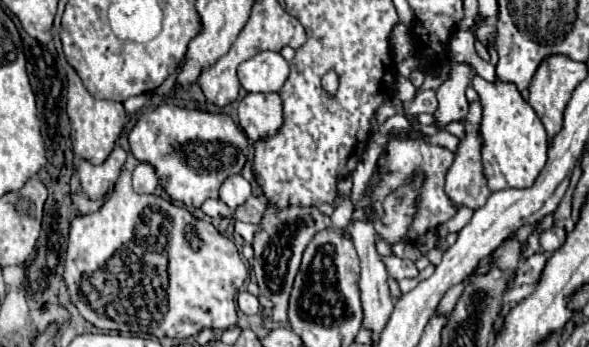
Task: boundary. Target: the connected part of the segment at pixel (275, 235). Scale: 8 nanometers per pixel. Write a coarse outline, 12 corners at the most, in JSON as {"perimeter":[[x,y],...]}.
{"perimeter":[[267,208],[253,272],[271,318],[287,300],[311,236],[331,226],[313,208]]}

